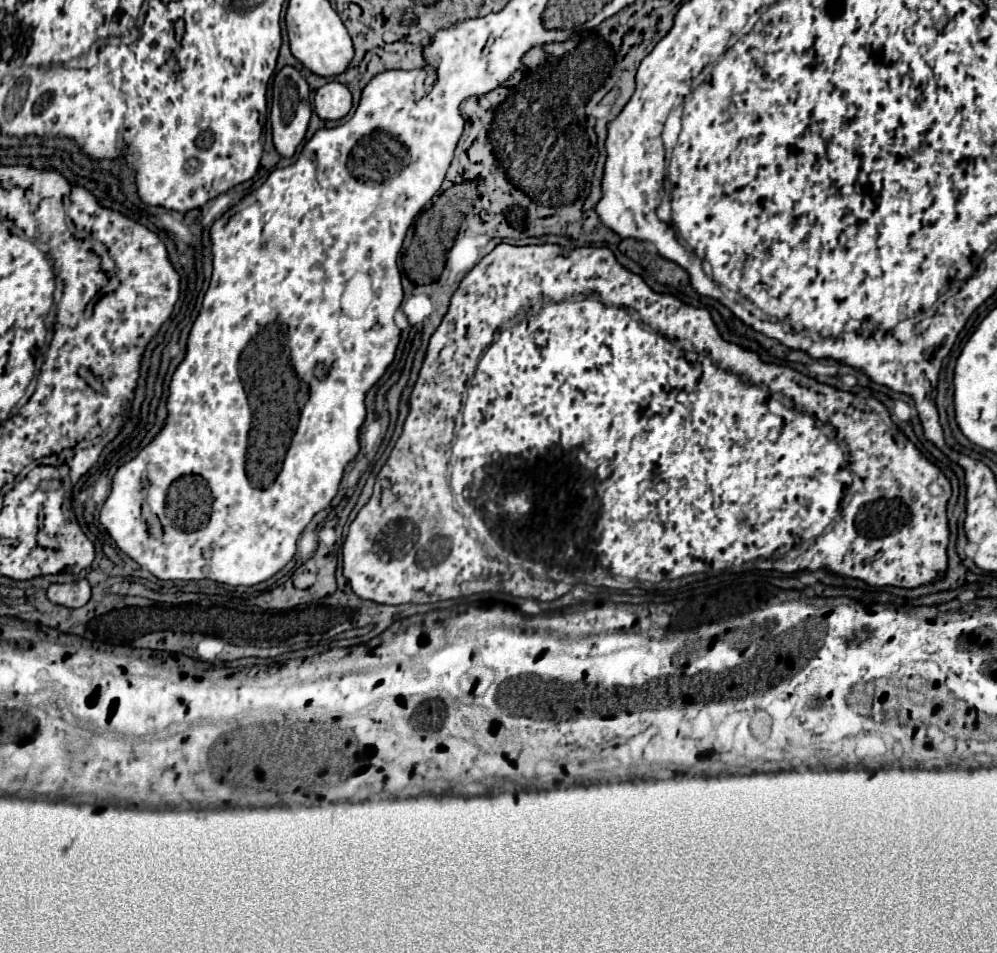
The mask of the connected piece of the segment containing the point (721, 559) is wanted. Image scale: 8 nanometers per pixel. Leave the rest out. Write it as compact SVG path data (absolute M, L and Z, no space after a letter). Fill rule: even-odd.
M502 243L462 279L458 291L452 295L448 313L444 315L440 327L434 331L430 339L428 353L420 369L420 377L410 395L410 413L406 417L404 431L400 439L396 441L386 465L376 477L374 495L364 505L364 509L360 509L356 521L350 523L348 537L342 547L344 577L350 581L352 591L360 599L370 599L374 603L386 603L386 605L436 603L442 599L468 597L472 593L482 593L482 591L506 591L514 597L554 601L562 597L564 593L568 593L570 579L572 579L572 585L582 581L586 585L628 591L638 587L639 583L658 583L662 579L678 579L678 577L702 573L708 569L720 571L720 569L728 569L732 565L742 565L746 561L756 561L756 559L764 559L770 569L776 569L782 573L796 573L798 569L816 571L824 567L824 569L830 569L832 573L854 577L874 587L894 585L894 587L912 589L924 583L932 583L934 579L940 579L946 573L946 565L948 565L946 501L950 499L950 493L952 493L950 481L944 477L944 473L938 467L934 467L906 439L906 435L896 427L896 423L892 423L888 409L880 401L876 401L874 397L862 399L860 395L852 395L846 391L838 391L830 385L822 385L810 377L800 375L798 371L790 367L778 367L772 363L764 363L760 361L756 353L724 341L716 325L712 323L710 313L706 313L704 309L684 305L672 295L654 293L640 277L636 277L634 273L626 271L620 263L616 263L616 257L612 255L610 249L578 247L578 249L566 251L560 245L514 247L514 245ZM530 307L538 307L538 311L534 315L528 315ZM628 309L636 311L640 321L650 325L652 331L642 329L628 315ZM522 313L526 315L524 323L514 325L514 327L498 327L498 319L512 319L512 317L520 317ZM466 379L468 379L468 401L464 407L464 423L456 431L456 439L454 439L454 425L456 425L456 415L460 411L460 399L462 399L460 393L466 385ZM814 419L820 419L836 429L836 439L844 441L850 449L848 461L844 459L840 445L828 439L826 435L822 435L822 431L814 425ZM448 449L450 449L450 459L446 459L446 465L448 461L452 465L450 479L442 463L442 457L446 457ZM852 475L858 475L862 479L862 489L842 509L840 505L852 483ZM932 483L942 487L942 495L938 497L930 495L928 487ZM512 489L516 489L516 493L522 489L530 489L536 511L522 519L508 517L508 523L504 523L506 513L496 507L500 507L500 503L504 501L504 495ZM468 525L478 533L480 541L468 535L468 529L466 529ZM378 543L384 543L384 555L374 551ZM386 549L410 549L410 551L404 557L398 557Z

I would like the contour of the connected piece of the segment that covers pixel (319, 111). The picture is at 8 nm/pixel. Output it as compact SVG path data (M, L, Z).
M330 81L316 91L314 111L320 119L336 121L346 117L350 109L352 109L352 95L346 85L338 81Z

